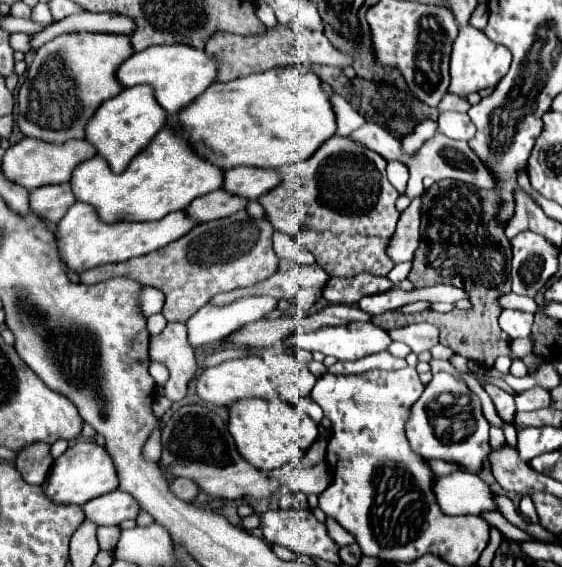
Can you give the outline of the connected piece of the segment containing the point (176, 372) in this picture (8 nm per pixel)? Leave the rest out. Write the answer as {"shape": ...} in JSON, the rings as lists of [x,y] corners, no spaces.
{"shape":[[[170,322],[160,334],[150,338],[150,358],[162,362],[170,370],[170,378],[164,386],[164,396],[170,400],[182,400],[186,396],[190,380],[198,372],[194,348],[186,338],[186,324]]]}

